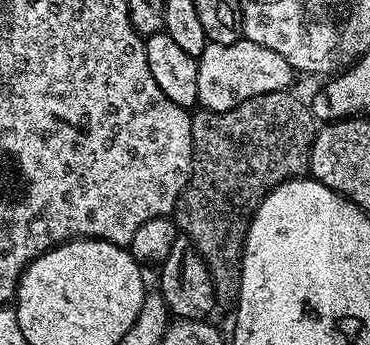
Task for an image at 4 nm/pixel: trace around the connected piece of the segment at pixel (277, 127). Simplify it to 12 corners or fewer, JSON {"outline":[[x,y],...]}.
{"outline":[[292,91],[193,116],[171,220],[236,305],[248,219],[309,170]]}

